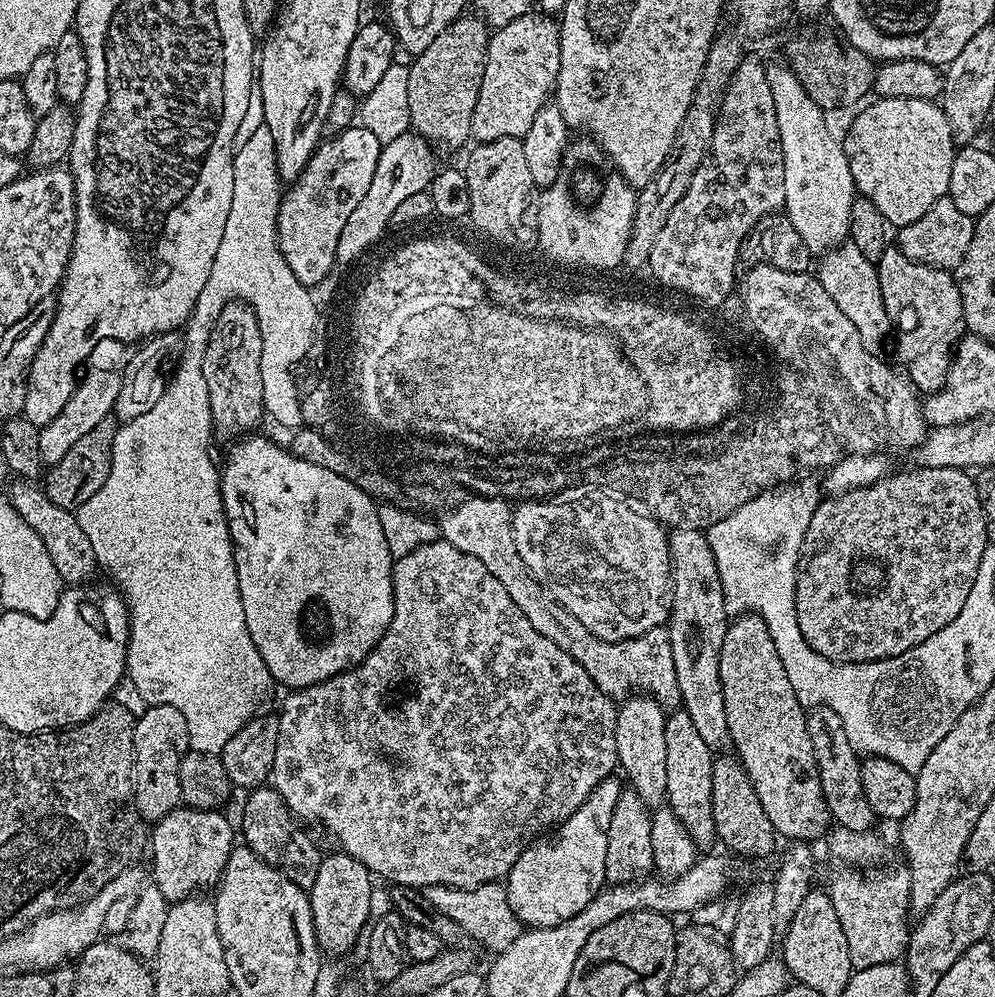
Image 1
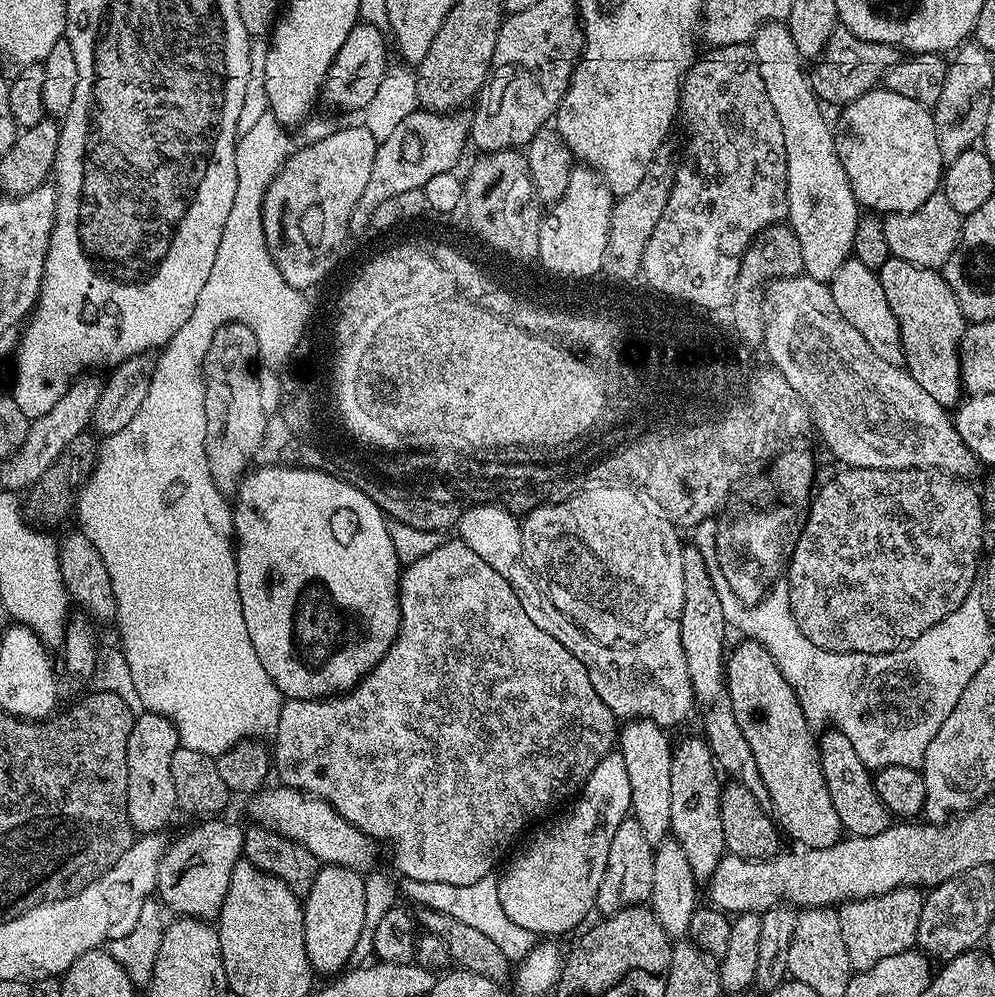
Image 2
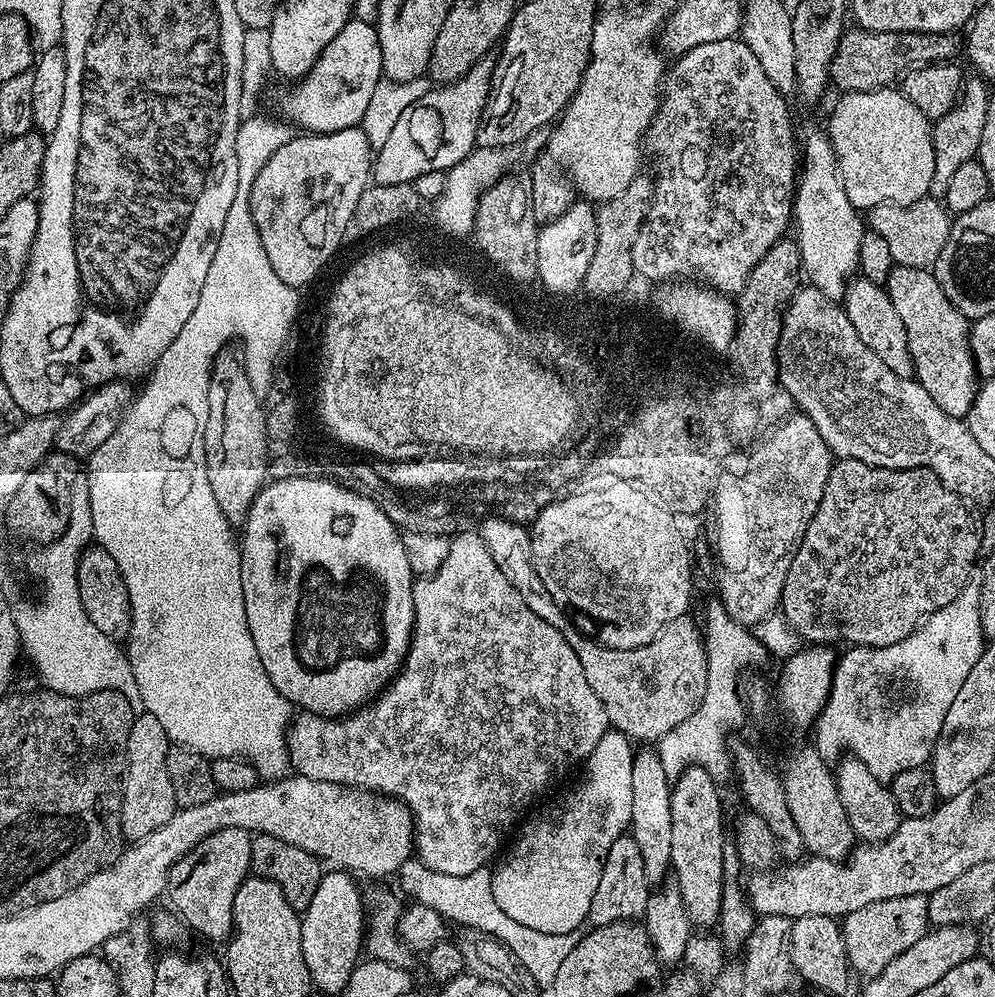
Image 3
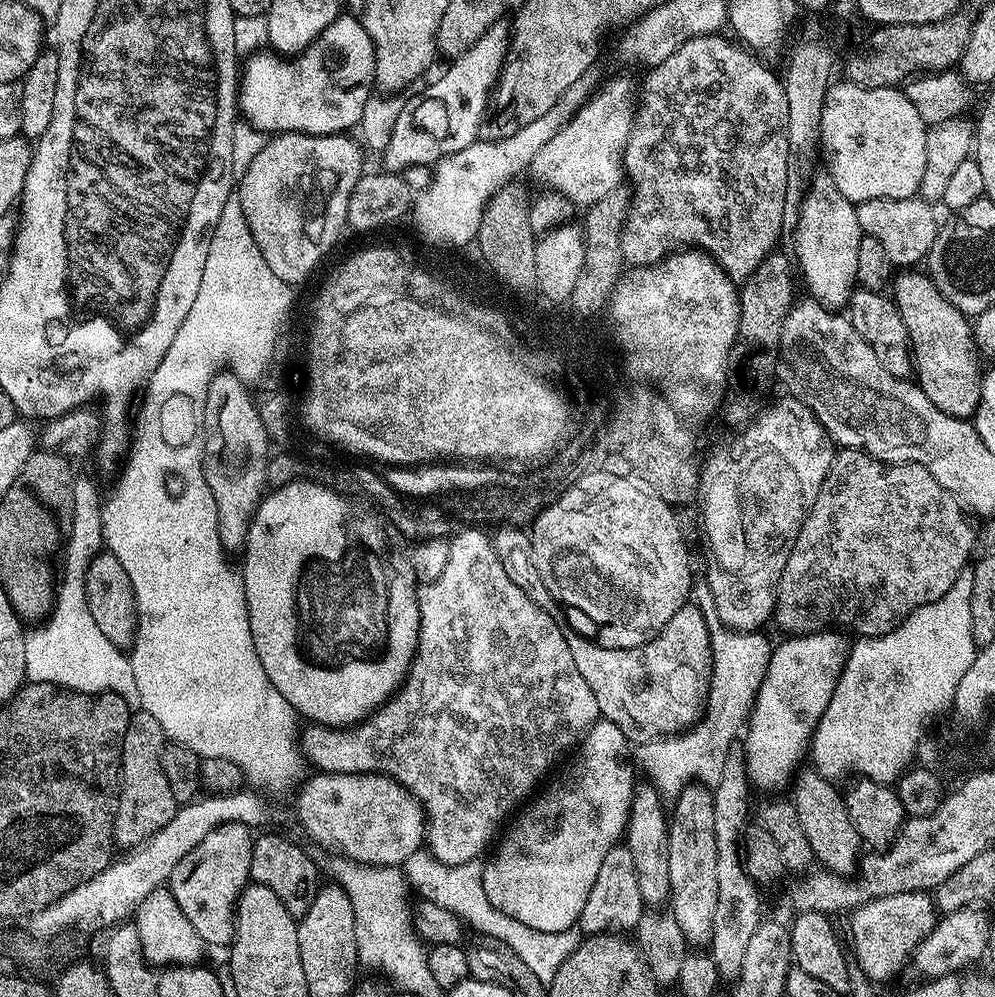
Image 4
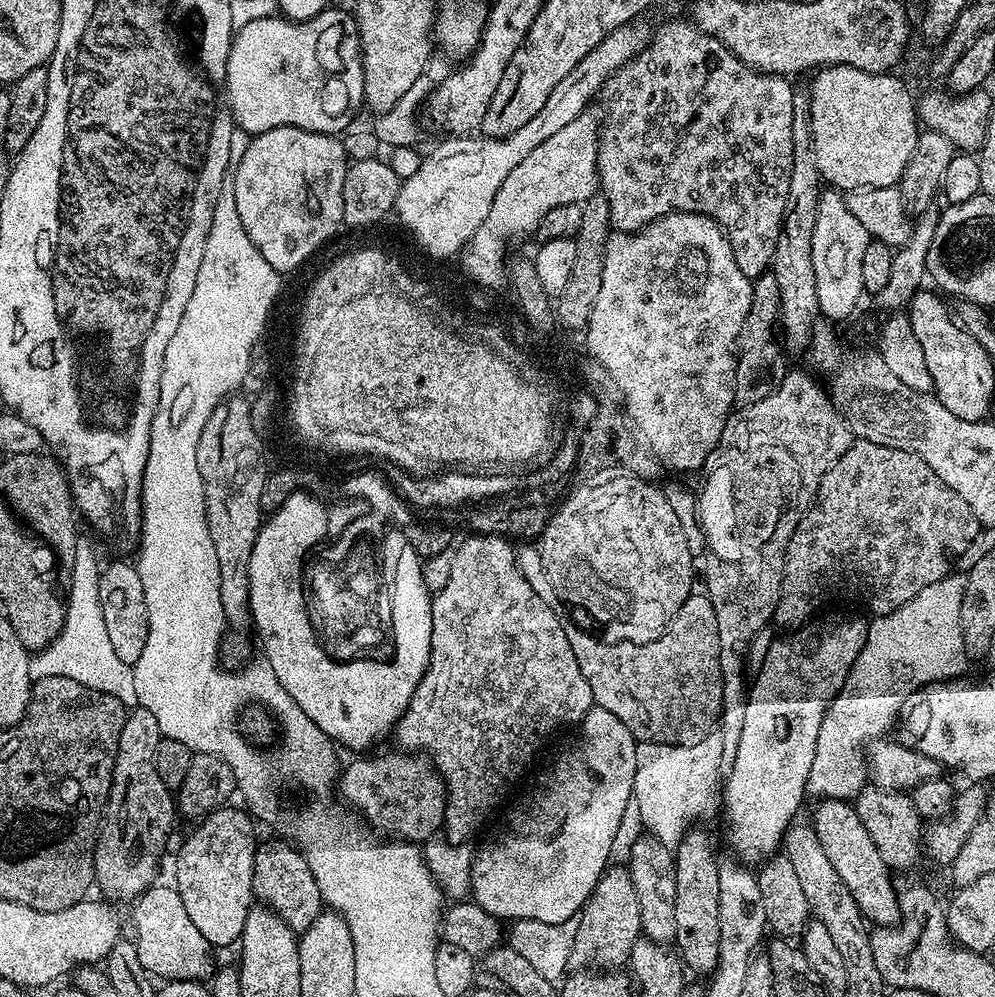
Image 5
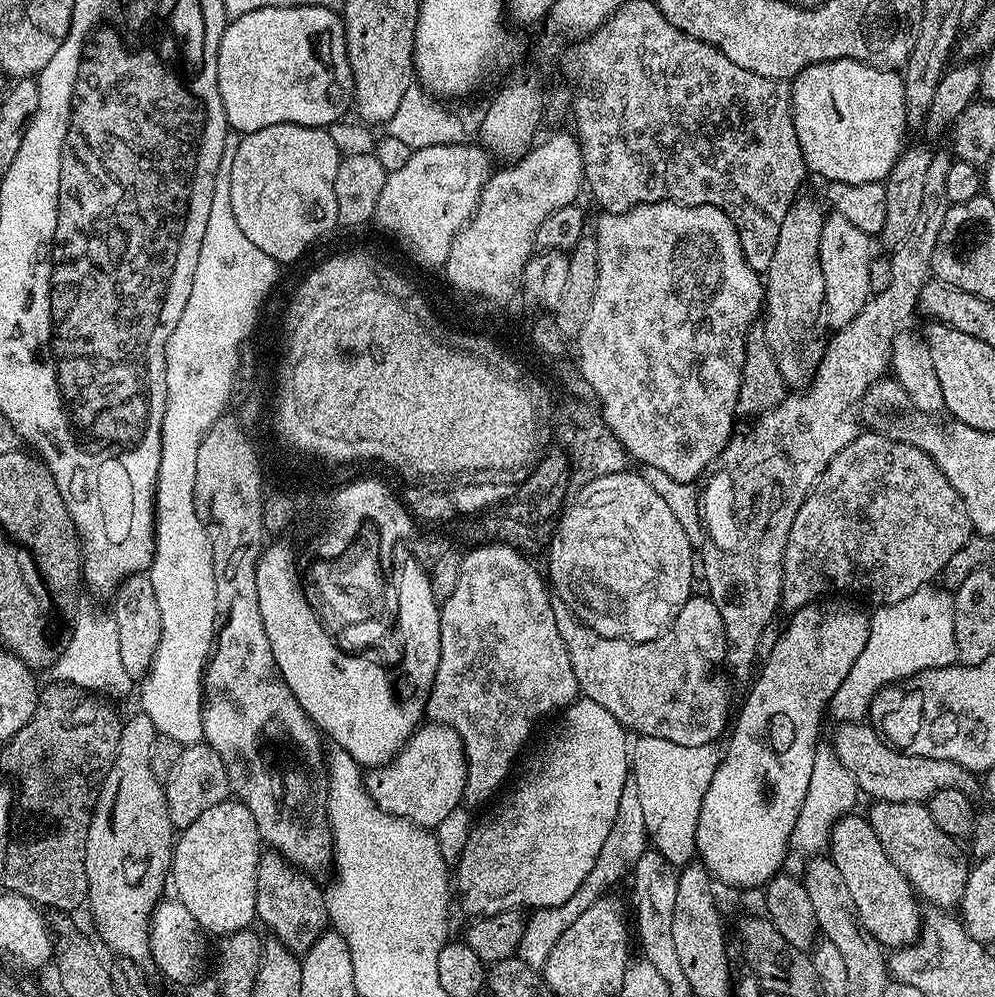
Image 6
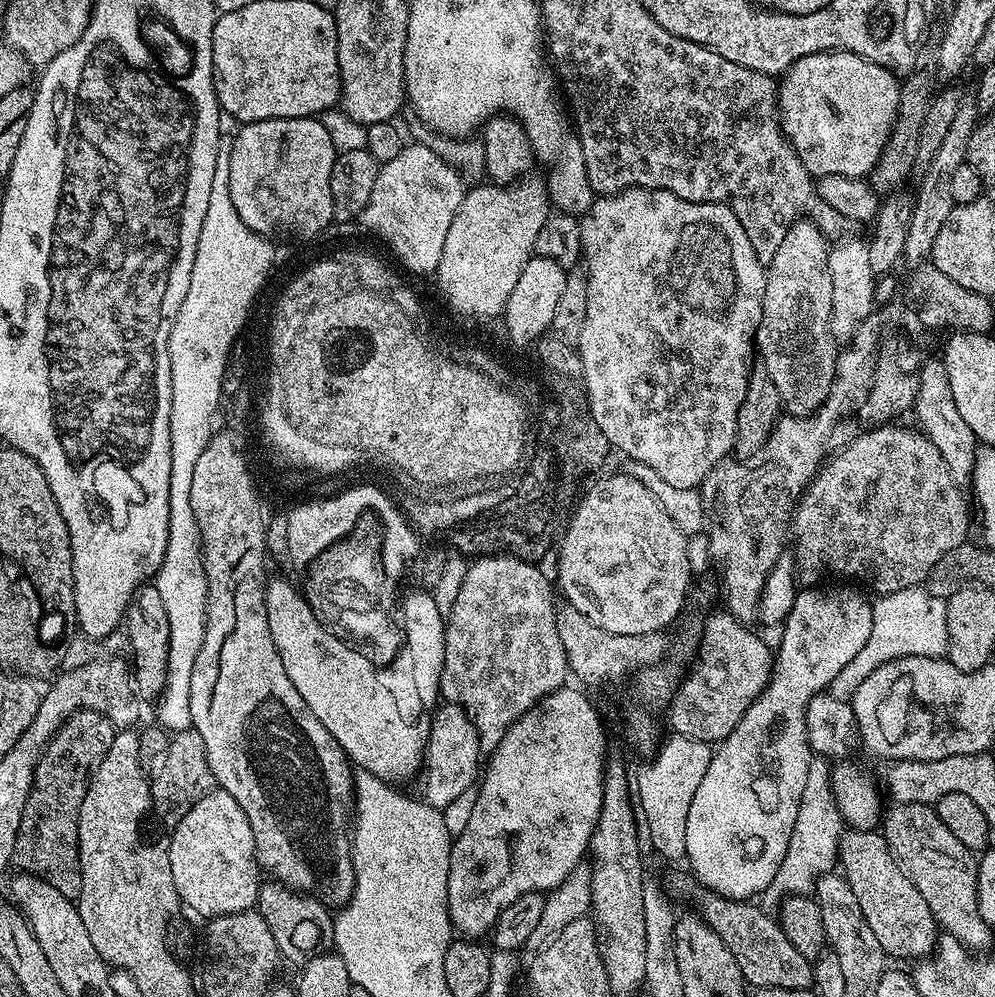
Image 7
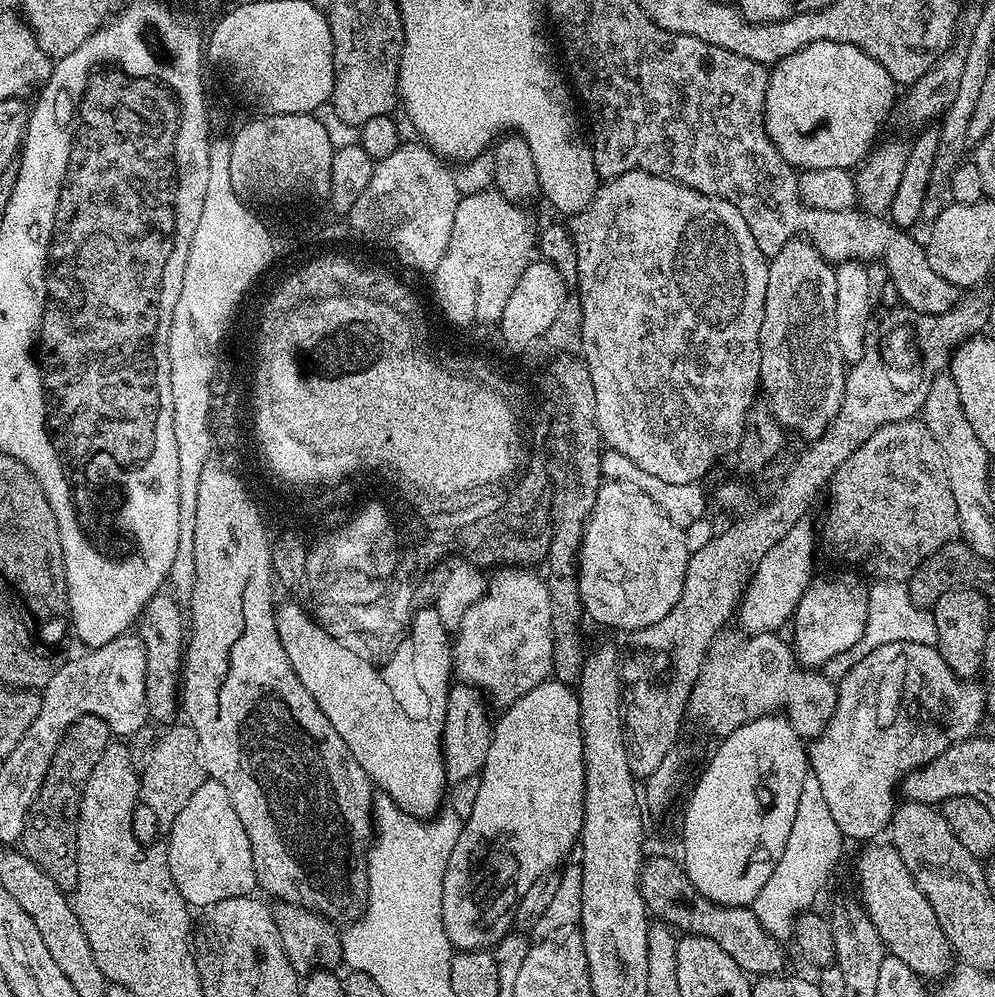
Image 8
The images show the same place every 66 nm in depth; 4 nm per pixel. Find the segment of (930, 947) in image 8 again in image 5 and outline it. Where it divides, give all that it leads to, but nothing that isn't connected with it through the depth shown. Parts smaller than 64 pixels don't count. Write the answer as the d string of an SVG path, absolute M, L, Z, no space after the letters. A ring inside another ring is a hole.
M821 799L816 813L810 817L813 830L818 834L818 842L822 842L822 850L834 870L838 870L842 882L846 882L846 890L854 894L854 902L858 902L858 910L865 921L876 926L891 926L900 919L900 897L898 888L892 885L893 873L886 862L882 862L882 854L878 854L878 846L874 846L866 826L862 826L862 818L858 818L855 807L847 800Z

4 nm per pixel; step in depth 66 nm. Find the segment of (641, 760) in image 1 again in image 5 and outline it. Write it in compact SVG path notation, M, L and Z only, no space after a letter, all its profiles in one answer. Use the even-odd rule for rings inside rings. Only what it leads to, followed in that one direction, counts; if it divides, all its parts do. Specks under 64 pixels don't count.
M642 835L638 842L634 842L626 867L630 882L634 882L634 894L638 894L641 933L649 940L671 945L676 939L674 901L678 895L678 874L673 849L667 848L652 835Z

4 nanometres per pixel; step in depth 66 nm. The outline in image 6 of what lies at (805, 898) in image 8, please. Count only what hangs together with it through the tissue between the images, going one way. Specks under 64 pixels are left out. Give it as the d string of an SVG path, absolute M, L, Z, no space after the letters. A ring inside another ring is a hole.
M817 747L814 754L814 771L810 774L810 787L806 790L798 822L794 822L794 830L790 834L786 857L786 868L789 873L803 873L805 864L827 849L832 825L841 816L849 815L855 809L852 807L856 804L856 796L858 797L856 780L850 774L850 770L842 766L842 762L836 756L835 747Z

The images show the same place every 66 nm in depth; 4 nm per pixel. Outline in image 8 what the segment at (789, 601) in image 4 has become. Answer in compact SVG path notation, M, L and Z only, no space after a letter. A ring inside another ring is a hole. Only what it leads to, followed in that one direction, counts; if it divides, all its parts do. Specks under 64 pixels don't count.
M913 418L894 422L879 428L832 476L832 482L826 489L828 496L828 513L824 516L824 529L821 527L818 532L819 539L837 556L840 560L845 560L845 565L859 570L865 577L875 578L876 580L887 580L889 582L904 582L911 577L912 573L919 568L920 563L930 554L934 554L942 546L953 543L960 536L960 523L958 522L958 506L954 506L954 494L950 494L950 478L946 478L946 462L942 458L942 450L938 442L934 442L934 434L930 434L928 427L924 425L923 419Z

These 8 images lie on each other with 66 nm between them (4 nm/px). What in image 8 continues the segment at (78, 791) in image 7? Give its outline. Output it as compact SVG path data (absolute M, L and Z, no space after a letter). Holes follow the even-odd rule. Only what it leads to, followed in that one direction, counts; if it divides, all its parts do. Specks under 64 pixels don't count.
M97 716L78 718L64 731L64 737L58 742L58 750L54 750L54 758L42 782L42 790L38 790L38 798L34 798L30 806L24 832L19 838L23 853L63 890L75 889L78 882L76 823L82 790L86 786L86 778L90 778L90 770L94 770L98 758L102 758L102 750L106 750L109 742L106 722Z

